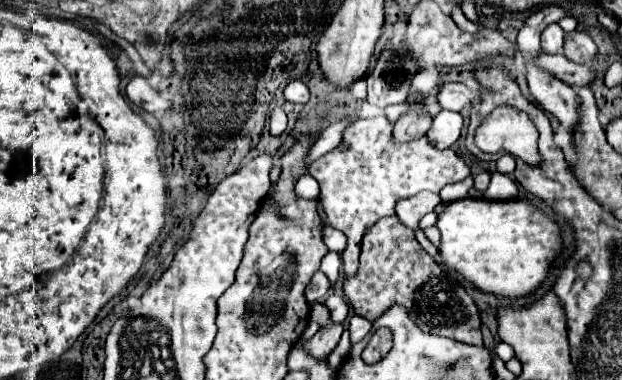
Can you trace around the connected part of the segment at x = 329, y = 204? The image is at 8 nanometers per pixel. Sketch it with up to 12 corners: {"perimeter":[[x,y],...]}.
{"perimeter":[[381,114],[315,160],[329,224],[361,240],[399,200],[439,194],[471,168],[425,136],[395,142]]}

